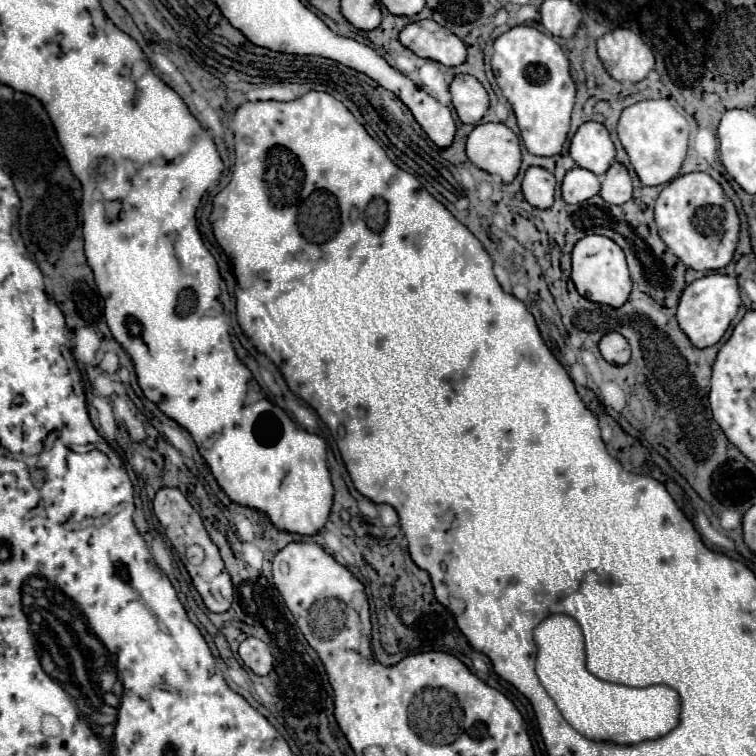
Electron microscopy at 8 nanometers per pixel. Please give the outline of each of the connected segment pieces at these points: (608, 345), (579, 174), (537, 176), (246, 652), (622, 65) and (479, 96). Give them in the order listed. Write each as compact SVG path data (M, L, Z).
M609 332L609 334L605 334L605 336L599 340L599 352L601 352L601 356L603 356L609 364L615 364L615 366L627 364L627 362L629 362L629 356L631 356L629 344L627 344L627 340L625 340L619 332Z
M575 166L563 178L563 184L561 184L563 200L567 204L581 204L593 198L595 194L599 194L599 186L601 186L599 178L593 172Z
M529 168L523 178L523 196L535 208L551 208L555 176L545 168Z
M243 640L239 646L239 656L243 664L257 676L267 676L273 668L273 656L263 640Z
M617 28L597 40L597 54L605 70L617 82L637 84L655 66L651 48L631 30Z
M457 74L451 82L451 100L463 124L477 124L487 108L489 96L481 82L469 74Z

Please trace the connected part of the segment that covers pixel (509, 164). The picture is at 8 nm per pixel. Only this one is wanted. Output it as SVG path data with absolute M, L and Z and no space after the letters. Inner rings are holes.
M477 124L467 138L467 158L481 170L511 184L521 166L519 138L505 124Z

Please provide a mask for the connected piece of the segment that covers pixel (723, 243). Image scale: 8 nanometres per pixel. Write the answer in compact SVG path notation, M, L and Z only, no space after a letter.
M691 172L665 184L655 202L655 224L661 240L687 268L699 272L719 270L733 258L739 234L739 216L723 188L709 174Z

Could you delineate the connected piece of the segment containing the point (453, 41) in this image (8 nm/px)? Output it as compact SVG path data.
M433 20L407 24L401 30L399 40L419 58L429 58L443 66L459 66L467 58L465 44L451 30Z

